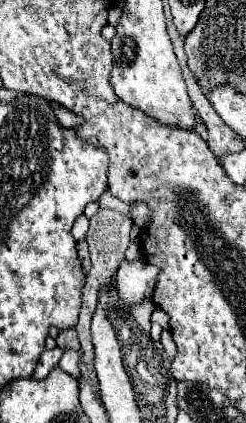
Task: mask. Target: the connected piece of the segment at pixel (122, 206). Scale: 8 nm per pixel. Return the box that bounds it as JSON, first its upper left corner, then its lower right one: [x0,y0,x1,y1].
[99,191,130,215]

